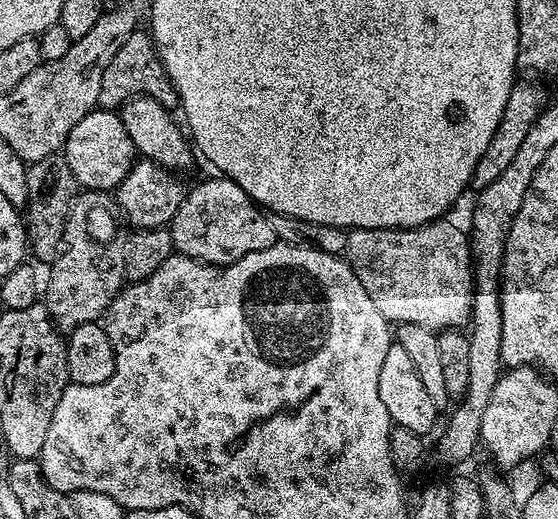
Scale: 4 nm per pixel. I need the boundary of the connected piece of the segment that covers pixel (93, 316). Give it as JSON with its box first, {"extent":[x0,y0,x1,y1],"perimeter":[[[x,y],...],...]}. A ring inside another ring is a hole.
{"extent":[43,190,126,333],"perimeter":[[[82,190],[78,194],[67,217],[65,246],[61,248],[60,257],[48,268],[49,284],[43,287],[43,302],[49,308],[49,317],[62,332],[68,333],[79,325],[98,322],[108,311],[113,298],[121,292],[126,277],[125,240],[120,222],[122,220],[106,192]]]}

